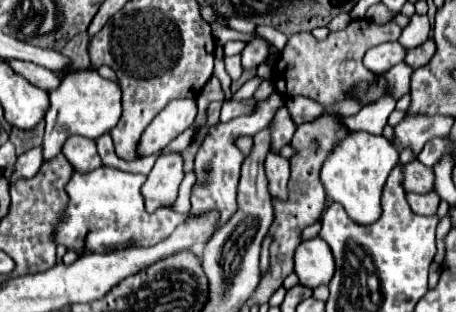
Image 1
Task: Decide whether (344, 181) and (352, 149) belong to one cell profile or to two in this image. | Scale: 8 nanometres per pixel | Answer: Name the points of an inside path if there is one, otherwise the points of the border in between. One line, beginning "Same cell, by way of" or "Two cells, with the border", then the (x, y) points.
Same cell, by way of (346, 166)

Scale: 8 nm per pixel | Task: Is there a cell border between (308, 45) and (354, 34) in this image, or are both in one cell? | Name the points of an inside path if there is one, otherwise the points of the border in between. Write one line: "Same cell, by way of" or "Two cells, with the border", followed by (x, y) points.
Same cell, by way of (333, 54)

